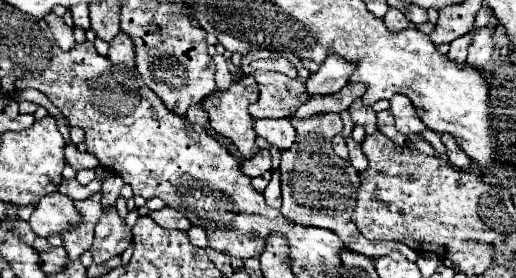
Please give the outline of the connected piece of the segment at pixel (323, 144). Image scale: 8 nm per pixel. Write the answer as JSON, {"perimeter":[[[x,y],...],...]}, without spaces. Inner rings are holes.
{"perimeter":[[[320,112],[310,118],[290,118],[292,126],[296,128],[296,144],[290,150],[282,152],[280,162],[280,174],[282,174],[282,216],[290,222],[302,224],[302,226],[316,226],[334,232],[344,240],[348,248],[352,248],[358,254],[364,254],[368,258],[384,256],[392,250],[402,252],[410,262],[416,262],[418,254],[416,250],[408,248],[406,244],[392,244],[392,242],[372,242],[364,240],[360,232],[356,232],[350,216],[352,208],[356,208],[356,192],[358,192],[358,172],[348,164],[348,160],[342,160],[332,150],[332,138],[342,132],[342,118],[340,114],[332,112]]]}

